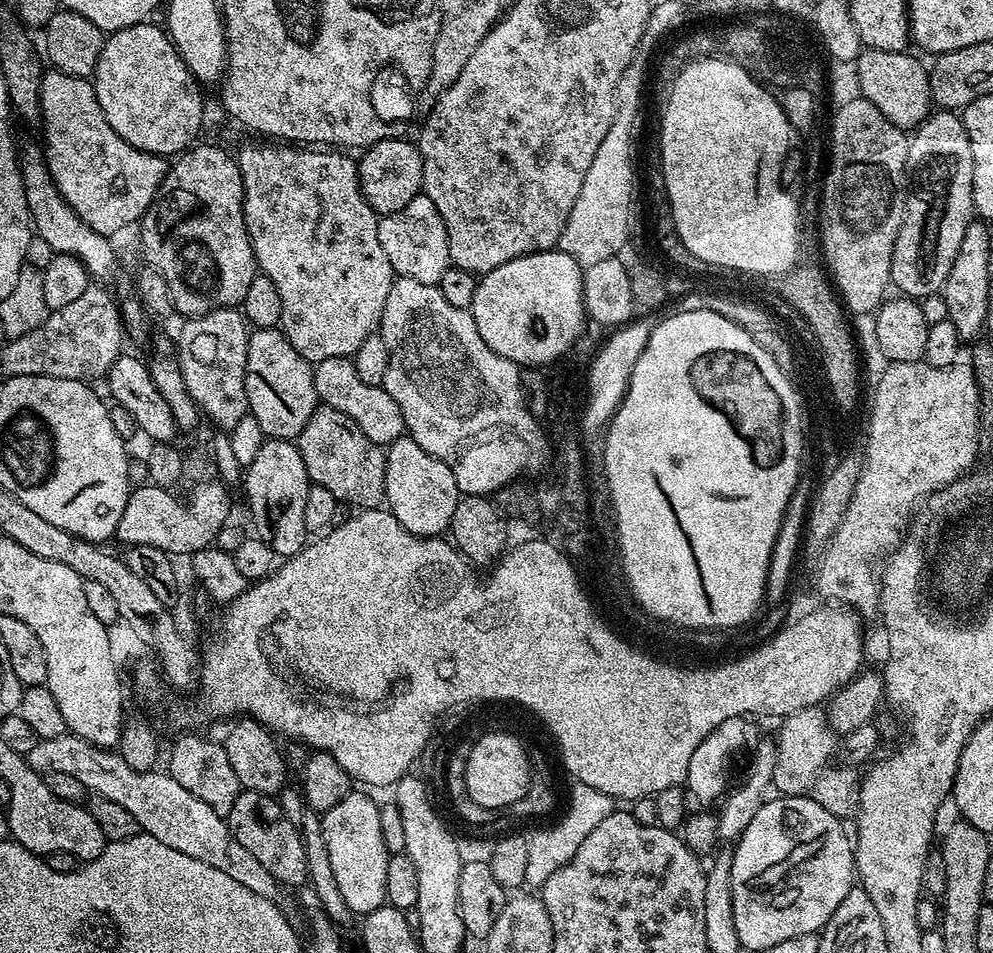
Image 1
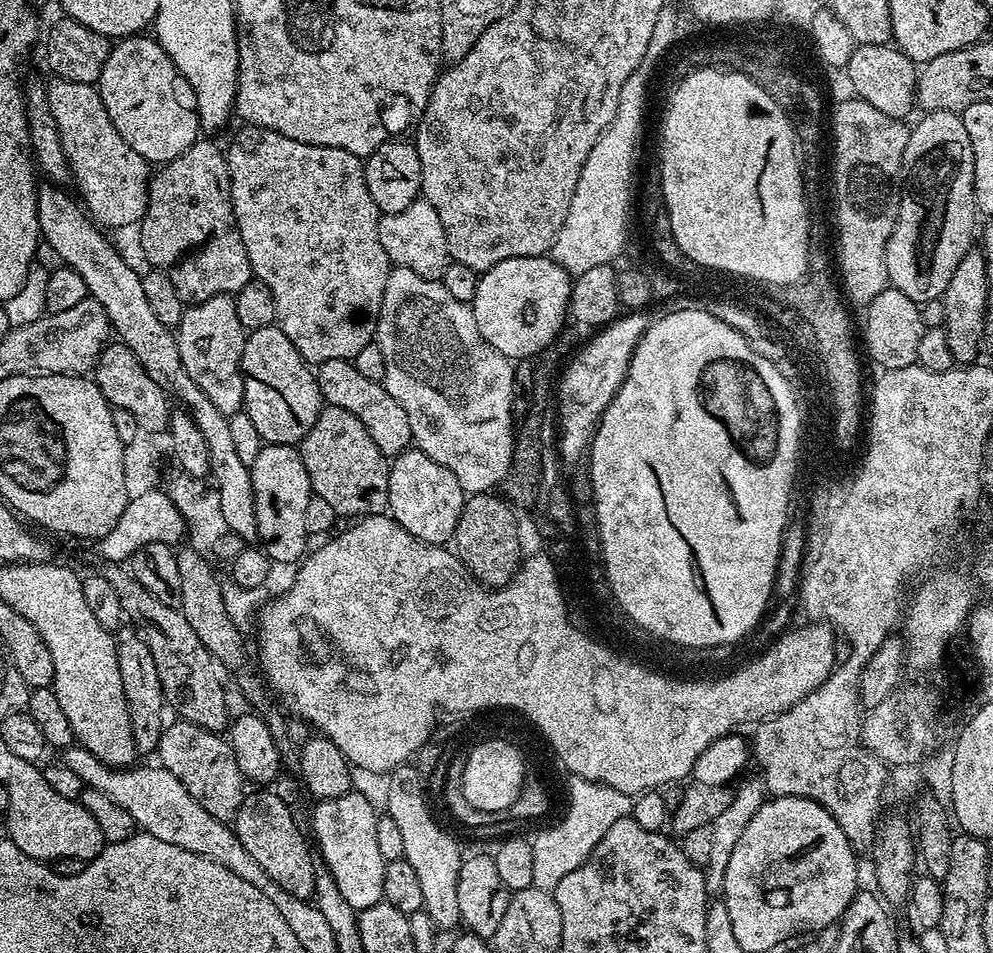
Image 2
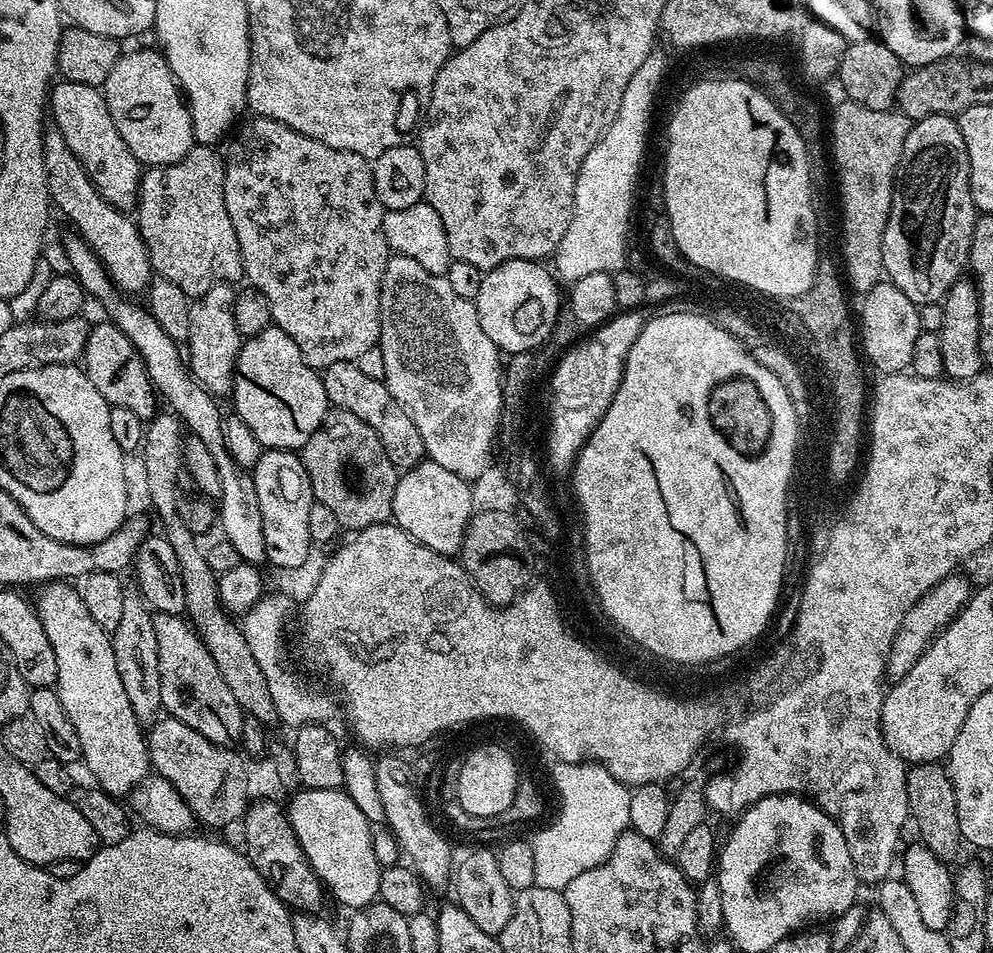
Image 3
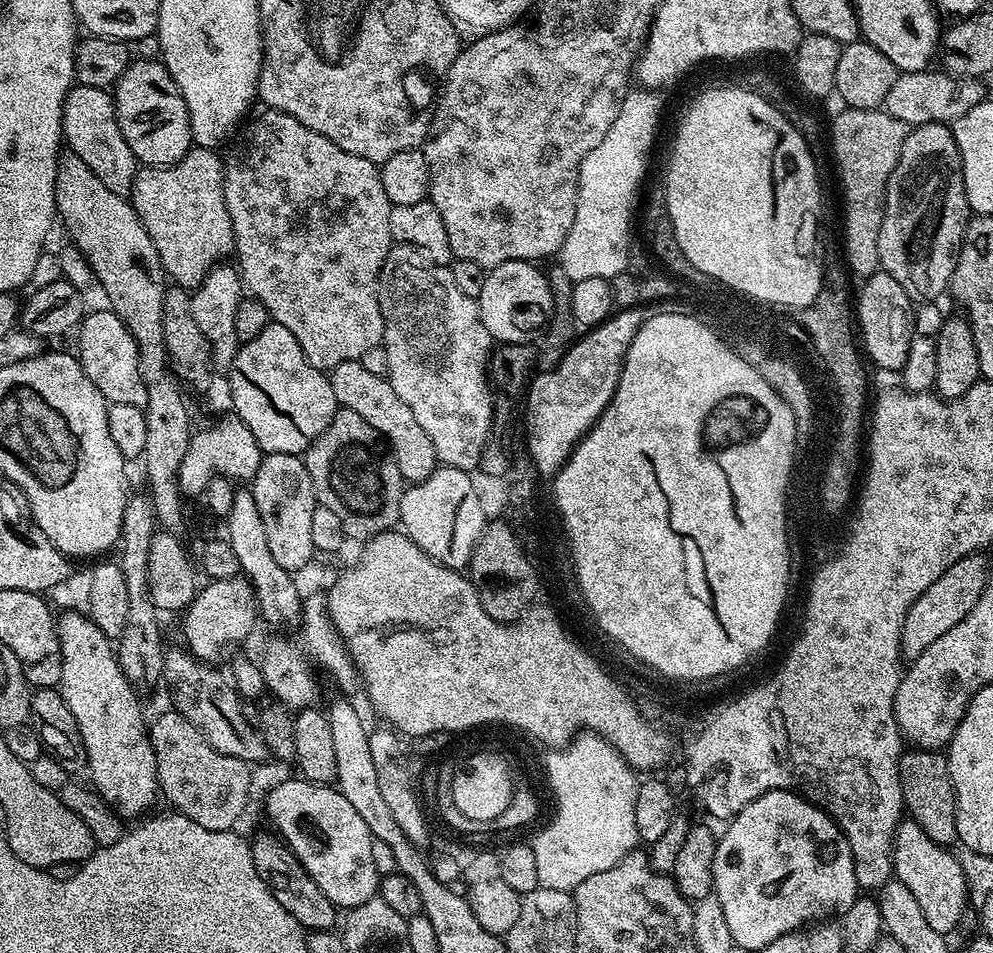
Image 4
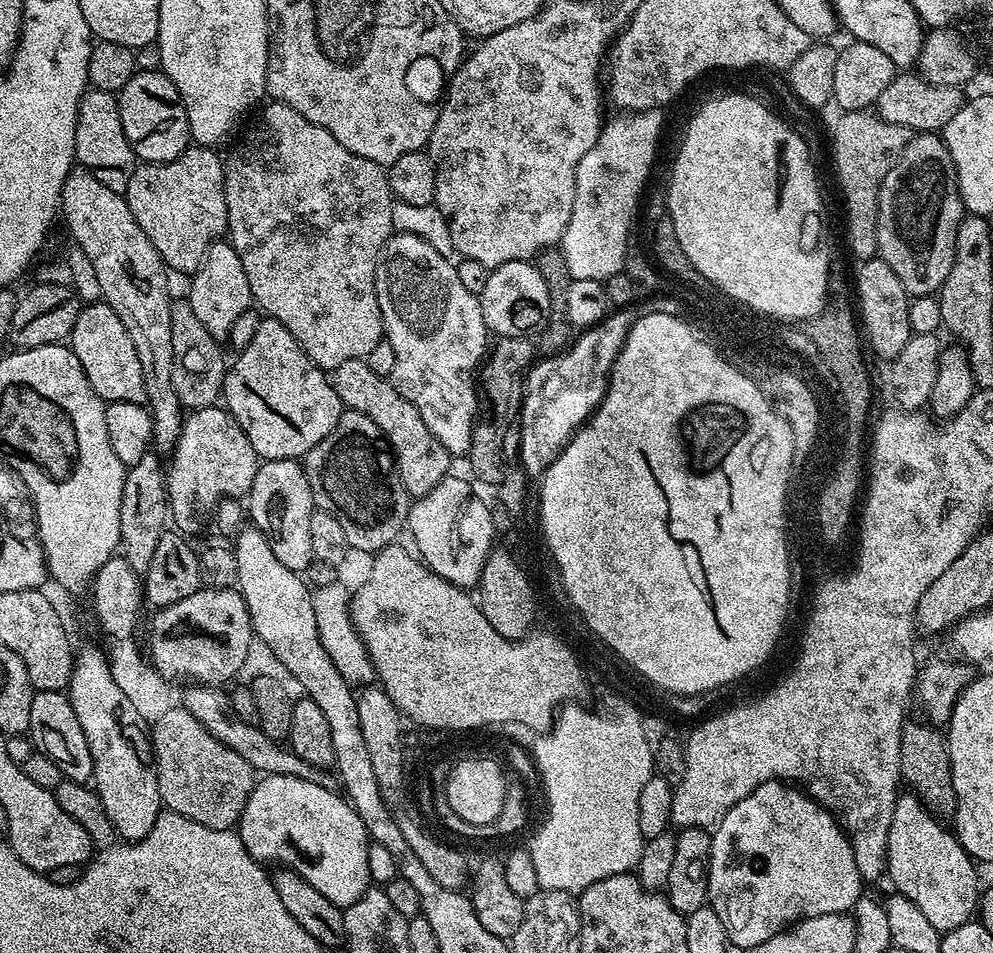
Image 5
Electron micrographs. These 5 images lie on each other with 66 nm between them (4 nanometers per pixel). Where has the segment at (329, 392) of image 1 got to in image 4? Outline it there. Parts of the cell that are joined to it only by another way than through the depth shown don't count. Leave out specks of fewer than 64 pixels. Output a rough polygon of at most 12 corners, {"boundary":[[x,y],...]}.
{"boundary":[[334,366],[337,405],[366,418],[405,482],[438,467],[434,442],[387,376]]}

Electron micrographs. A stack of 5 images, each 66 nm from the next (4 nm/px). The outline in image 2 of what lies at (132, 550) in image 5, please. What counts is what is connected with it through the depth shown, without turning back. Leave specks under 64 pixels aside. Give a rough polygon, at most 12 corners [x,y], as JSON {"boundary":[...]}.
{"boundary":[[135,627],[116,636],[118,674],[141,757],[157,751],[166,703]]}

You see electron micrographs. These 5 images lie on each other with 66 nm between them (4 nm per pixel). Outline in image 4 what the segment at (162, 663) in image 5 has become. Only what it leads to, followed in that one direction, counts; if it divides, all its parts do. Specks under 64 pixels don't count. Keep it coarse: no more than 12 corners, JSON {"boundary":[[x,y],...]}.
{"boundary":[[243,574],[208,580],[183,613],[187,651],[218,662],[252,632]]}

